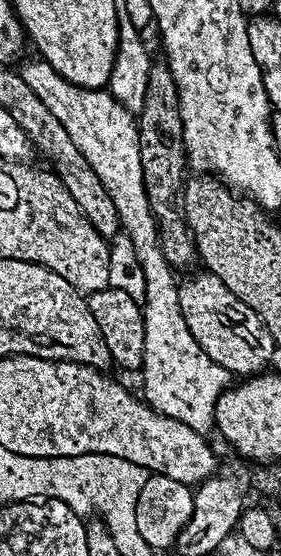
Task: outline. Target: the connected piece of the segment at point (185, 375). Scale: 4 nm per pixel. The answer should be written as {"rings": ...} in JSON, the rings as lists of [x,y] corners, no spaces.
{"rings":[[[41,58],[27,60],[23,65],[18,65],[17,71],[29,90],[49,106],[49,111],[57,117],[57,122],[65,126],[69,138],[73,138],[73,146],[81,150],[85,162],[101,178],[105,190],[109,190],[109,198],[113,198],[113,206],[117,206],[117,214],[122,231],[127,231],[131,239],[131,248],[139,259],[139,272],[143,275],[143,296],[141,295],[141,307],[143,309],[143,325],[145,326],[145,350],[143,351],[143,375],[142,399],[146,400],[151,407],[156,408],[161,414],[169,418],[177,418],[177,422],[185,422],[193,430],[206,433],[210,429],[215,415],[215,403],[221,393],[232,383],[232,373],[227,372],[201,350],[197,338],[189,334],[189,326],[185,326],[185,318],[181,314],[181,302],[179,301],[179,284],[175,276],[176,269],[169,262],[165,262],[165,254],[159,249],[159,226],[155,223],[155,215],[149,206],[149,198],[145,194],[145,182],[141,174],[141,146],[139,145],[139,125],[136,117],[125,108],[107,90],[101,88],[82,88],[81,86],[61,78],[49,62]]]}

